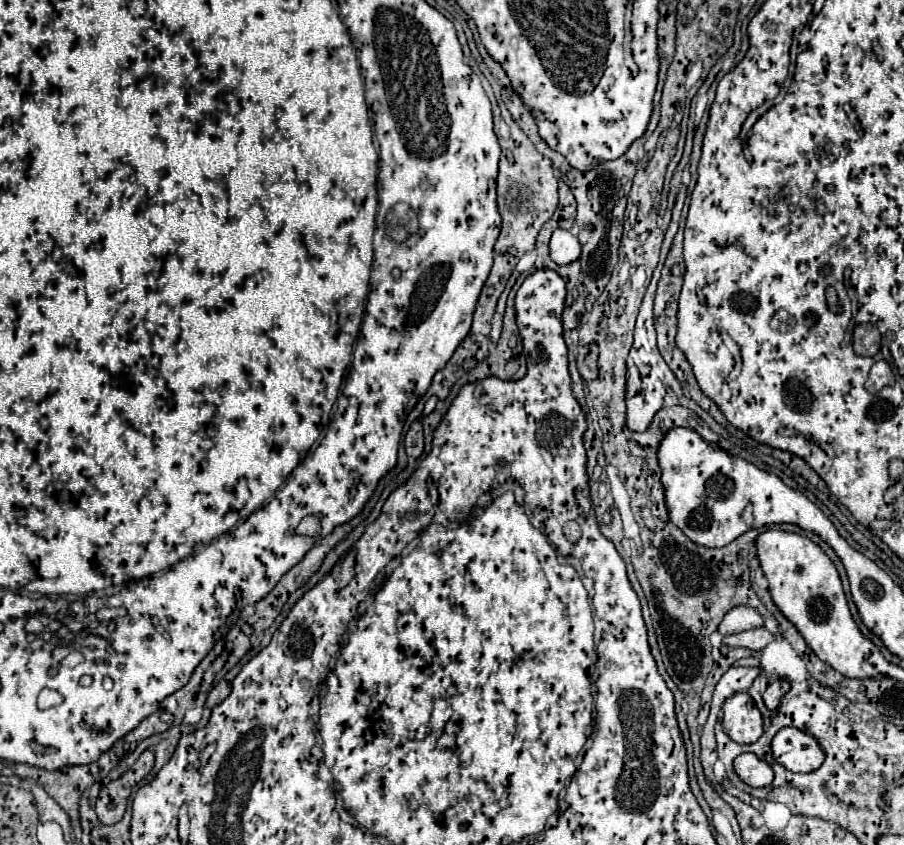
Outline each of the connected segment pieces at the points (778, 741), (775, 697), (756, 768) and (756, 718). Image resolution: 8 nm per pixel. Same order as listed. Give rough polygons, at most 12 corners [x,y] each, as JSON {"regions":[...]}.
{"regions":[[[783,728],[773,758],[791,772],[813,772],[825,752],[811,734]],[[775,680],[767,686],[763,702],[769,710],[779,706],[787,694],[787,680]],[[755,754],[735,758],[735,772],[755,788],[773,782],[771,766]],[[747,692],[725,700],[721,724],[737,744],[763,734],[763,716]]]}

